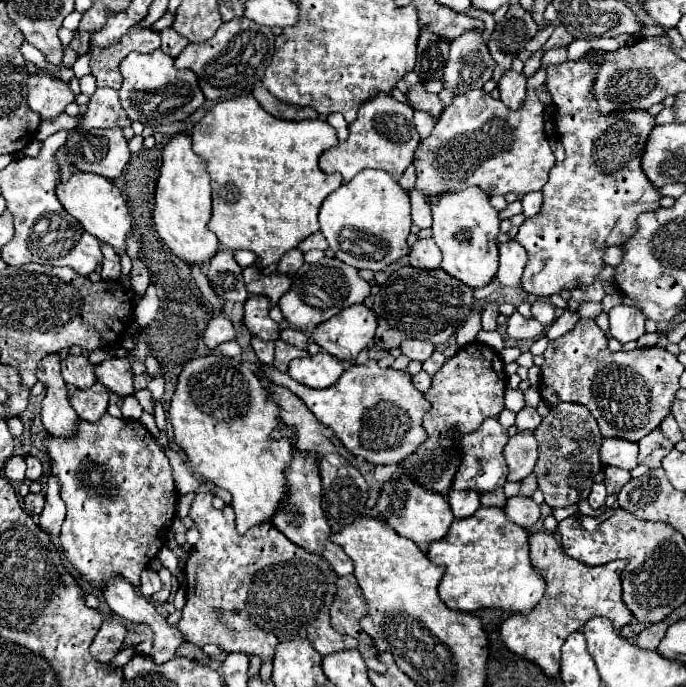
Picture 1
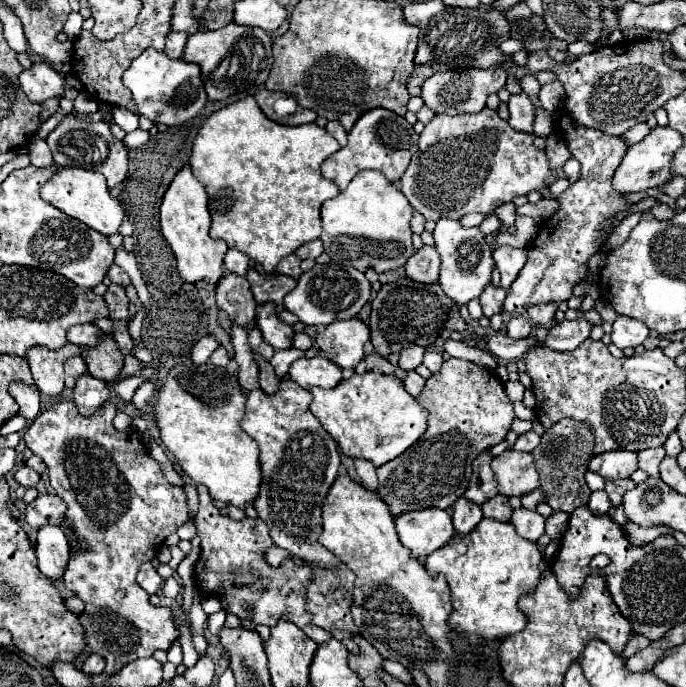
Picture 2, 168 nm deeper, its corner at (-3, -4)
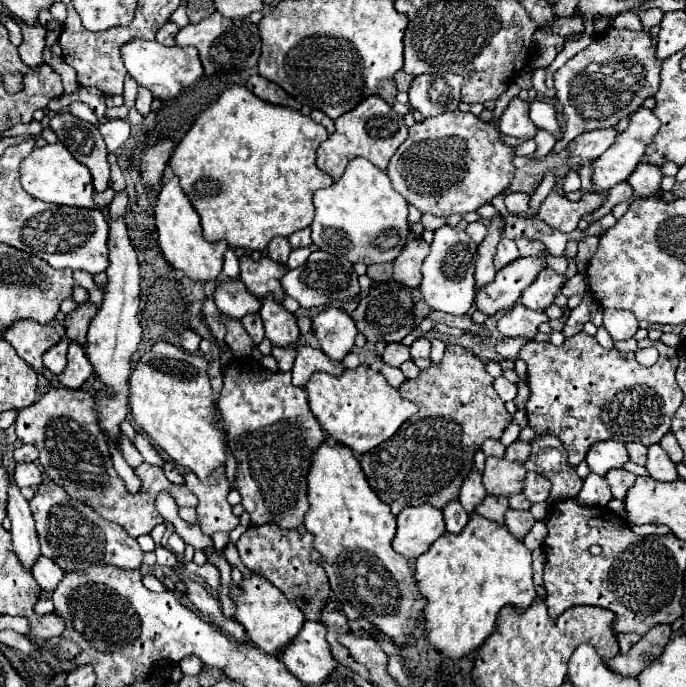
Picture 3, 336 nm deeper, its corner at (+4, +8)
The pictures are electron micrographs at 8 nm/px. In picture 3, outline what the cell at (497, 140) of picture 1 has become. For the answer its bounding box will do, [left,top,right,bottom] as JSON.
[386,110,514,218]

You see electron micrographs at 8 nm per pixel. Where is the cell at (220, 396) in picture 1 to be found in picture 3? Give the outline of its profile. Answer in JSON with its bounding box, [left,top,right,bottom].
[130,342,226,480]

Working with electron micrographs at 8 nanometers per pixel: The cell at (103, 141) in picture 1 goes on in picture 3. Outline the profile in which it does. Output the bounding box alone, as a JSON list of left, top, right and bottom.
[50,114,110,192]

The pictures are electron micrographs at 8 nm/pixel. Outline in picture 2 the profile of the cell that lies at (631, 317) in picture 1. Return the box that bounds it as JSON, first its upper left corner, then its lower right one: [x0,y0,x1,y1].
[613,316,649,350]

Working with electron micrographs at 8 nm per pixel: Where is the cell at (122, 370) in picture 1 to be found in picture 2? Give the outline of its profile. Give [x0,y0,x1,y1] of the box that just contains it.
[83,334,123,384]

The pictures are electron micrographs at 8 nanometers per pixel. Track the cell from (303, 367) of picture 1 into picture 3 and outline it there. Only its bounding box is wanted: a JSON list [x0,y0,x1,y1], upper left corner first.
[292,346,344,388]

